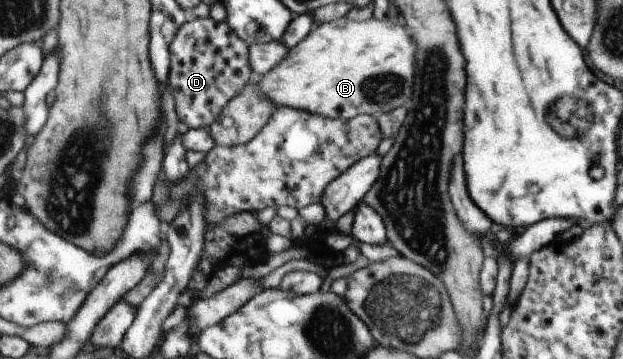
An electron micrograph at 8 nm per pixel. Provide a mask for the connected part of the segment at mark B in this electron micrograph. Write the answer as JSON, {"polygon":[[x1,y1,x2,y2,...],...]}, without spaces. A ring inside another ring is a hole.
{"polygon":[[388,16,365,21,340,17,315,26,300,44,288,51,280,64,255,81,260,82,261,90,277,108,292,107,347,121,361,114,379,116,411,104,416,52,414,38]]}

